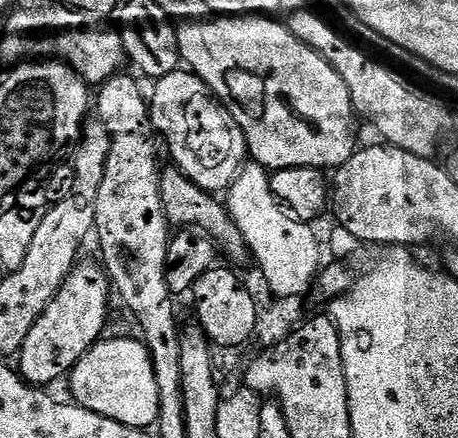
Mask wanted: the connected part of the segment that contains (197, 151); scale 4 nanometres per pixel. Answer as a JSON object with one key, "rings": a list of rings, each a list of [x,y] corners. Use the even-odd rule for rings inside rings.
{"rings":[[[179,68],[172,74],[164,75],[155,81],[154,96],[148,103],[150,123],[163,143],[166,142],[173,158],[171,160],[173,165],[183,172],[193,184],[200,186],[206,192],[218,194],[227,191],[247,163],[249,152],[246,135],[240,130],[239,124],[232,118],[229,110],[215,99],[207,84],[193,72]]]}

